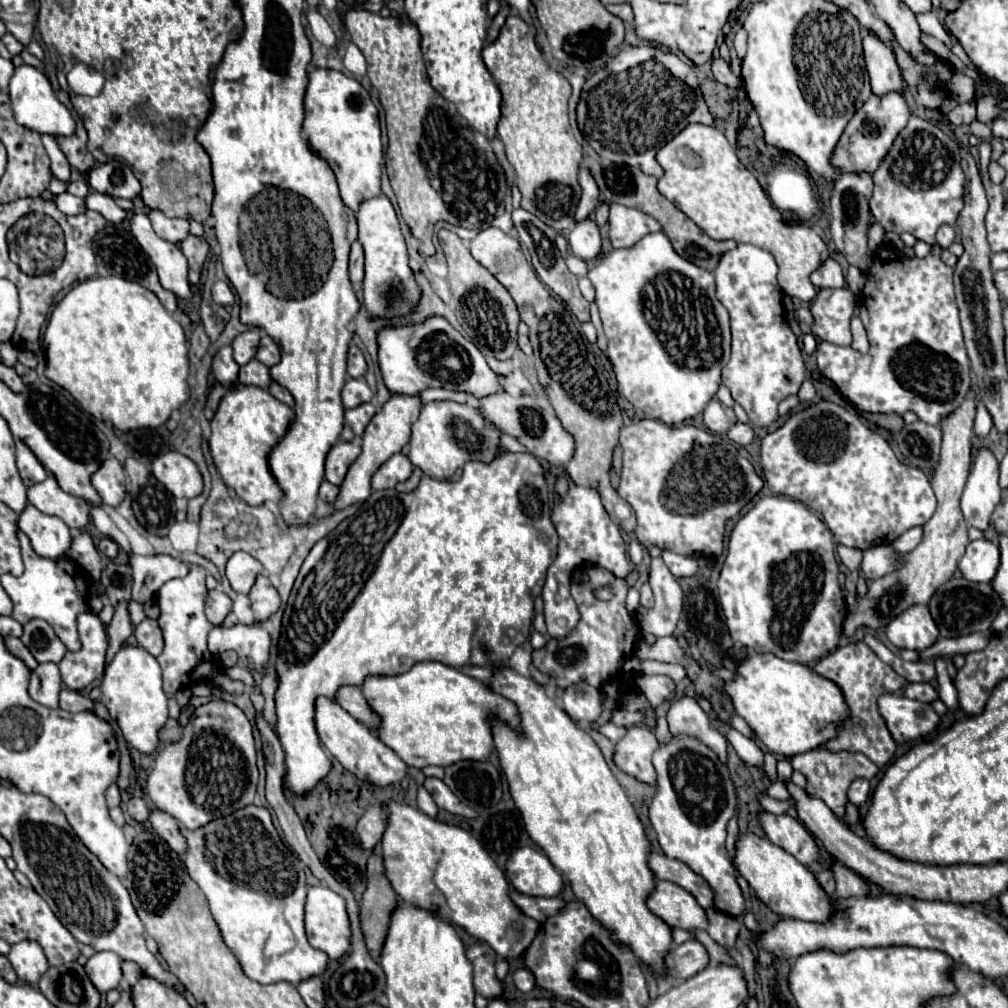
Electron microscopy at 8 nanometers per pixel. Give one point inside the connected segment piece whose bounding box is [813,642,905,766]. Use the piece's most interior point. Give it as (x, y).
(856, 669)

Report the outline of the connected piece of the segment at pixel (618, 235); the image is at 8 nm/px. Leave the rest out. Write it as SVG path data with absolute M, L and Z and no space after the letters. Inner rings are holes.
M609 202L609 240L613 248L633 246L649 232L659 232L661 224L635 208Z

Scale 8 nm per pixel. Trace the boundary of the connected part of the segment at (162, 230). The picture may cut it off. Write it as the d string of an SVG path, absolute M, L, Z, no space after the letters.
M151 210L149 212L149 220L153 224L153 230L161 238L165 238L165 240L169 240L173 244L179 244L189 234L189 222L187 220L183 220L183 218L169 218L161 210Z

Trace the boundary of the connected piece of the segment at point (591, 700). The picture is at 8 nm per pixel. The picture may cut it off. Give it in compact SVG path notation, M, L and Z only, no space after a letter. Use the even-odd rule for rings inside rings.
M579 682L573 684L565 690L563 698L561 698L561 706L565 708L565 712L575 720L587 720L587 722L595 722L601 714L601 698L599 698L599 690L589 686L587 682Z

